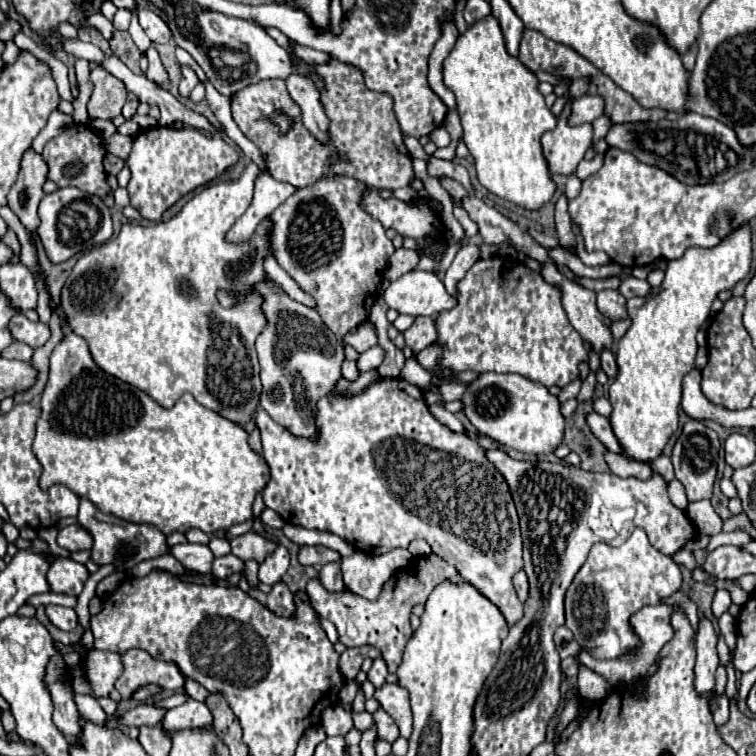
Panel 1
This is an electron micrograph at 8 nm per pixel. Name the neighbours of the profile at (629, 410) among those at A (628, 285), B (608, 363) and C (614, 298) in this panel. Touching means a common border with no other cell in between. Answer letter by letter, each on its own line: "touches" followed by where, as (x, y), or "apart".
A: touches (641, 296)
B: touches (616, 365)
C: touches (625, 307)

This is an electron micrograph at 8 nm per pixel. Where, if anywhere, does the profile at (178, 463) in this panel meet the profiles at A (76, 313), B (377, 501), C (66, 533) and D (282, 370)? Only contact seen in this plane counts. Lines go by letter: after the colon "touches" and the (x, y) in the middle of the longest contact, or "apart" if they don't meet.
A: touches (145, 391)
B: touches (269, 471)
C: apart
D: apart

